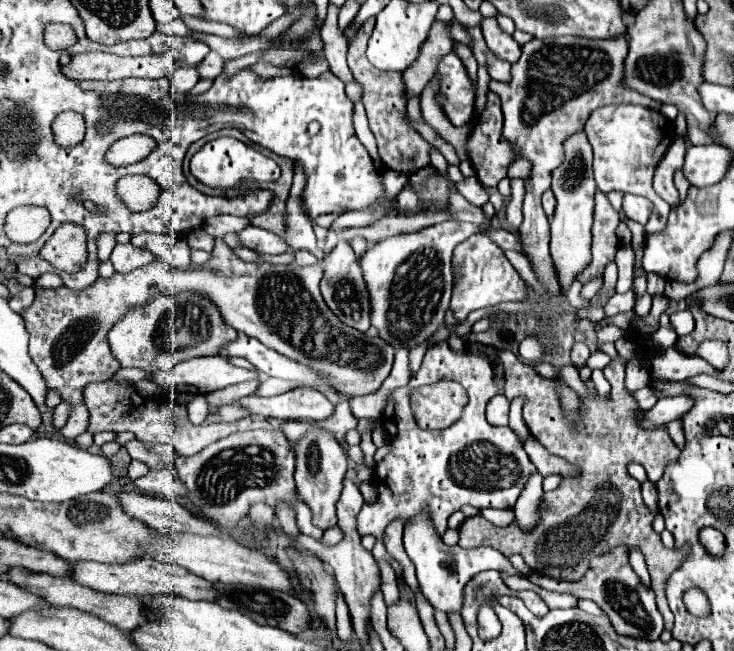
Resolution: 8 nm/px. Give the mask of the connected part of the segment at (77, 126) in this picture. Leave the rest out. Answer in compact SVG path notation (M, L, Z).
M66 111L58 115L58 119L52 125L54 139L60 147L72 147L84 139L84 117L74 111Z

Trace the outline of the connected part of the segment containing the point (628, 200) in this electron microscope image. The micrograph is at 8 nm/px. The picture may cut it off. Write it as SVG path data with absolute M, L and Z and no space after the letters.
M624 193L624 199L622 199L622 211L626 217L646 225L650 213L652 213L652 203L640 195L630 195L630 193Z

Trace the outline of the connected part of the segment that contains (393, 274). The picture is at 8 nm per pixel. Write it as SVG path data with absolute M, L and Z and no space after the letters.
M444 221L416 233L384 237L364 253L362 271L372 301L372 325L380 331L380 337L384 341L396 347L416 347L438 331L450 305L452 251L458 243L478 231L488 231L496 245L502 249L514 249L518 253L524 253L524 243L520 243L520 235L512 235L506 229L482 229L480 225L458 221Z

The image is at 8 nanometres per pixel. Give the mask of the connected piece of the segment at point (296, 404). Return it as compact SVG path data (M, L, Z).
M298 387L276 397L250 395L234 401L234 405L248 409L250 415L276 421L288 421L288 419L322 421L334 413L334 405L326 399L326 395L320 395L320 391L308 387Z

